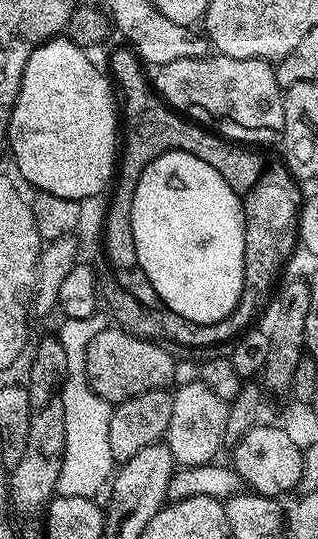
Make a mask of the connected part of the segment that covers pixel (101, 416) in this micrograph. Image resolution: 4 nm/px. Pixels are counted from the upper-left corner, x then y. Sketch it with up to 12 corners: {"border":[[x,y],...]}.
{"border":[[107,313],[64,318],[66,444],[56,494],[97,497],[114,473],[113,403],[90,388]]}

